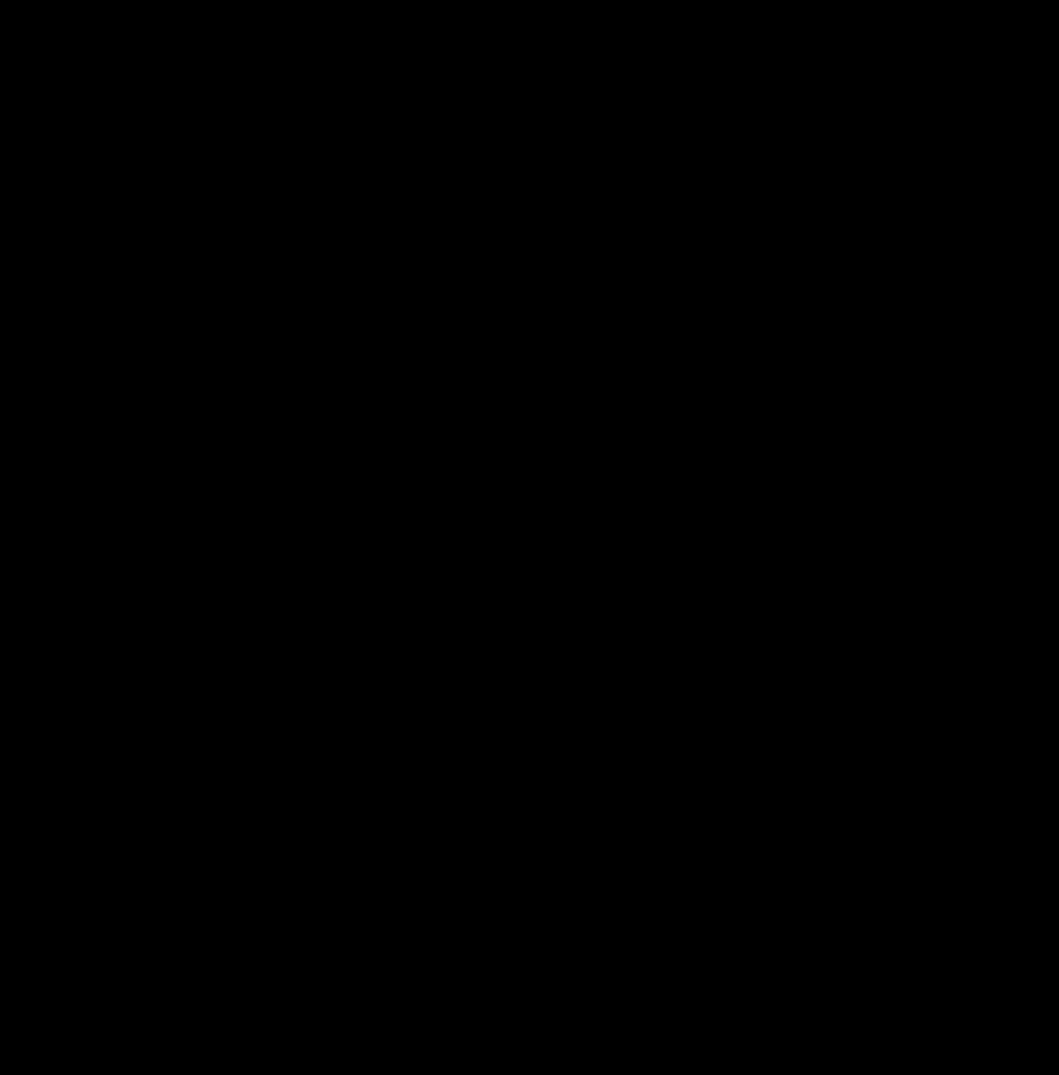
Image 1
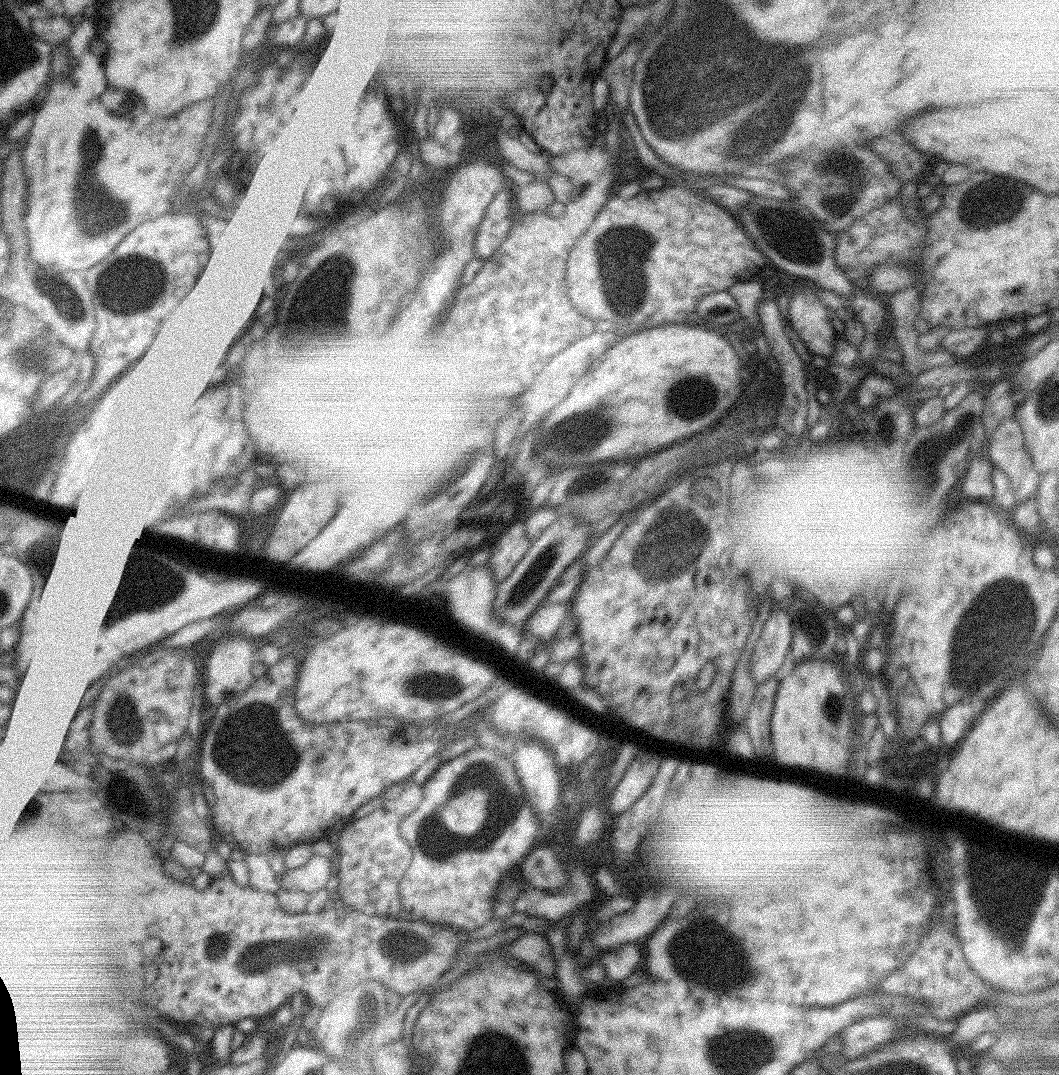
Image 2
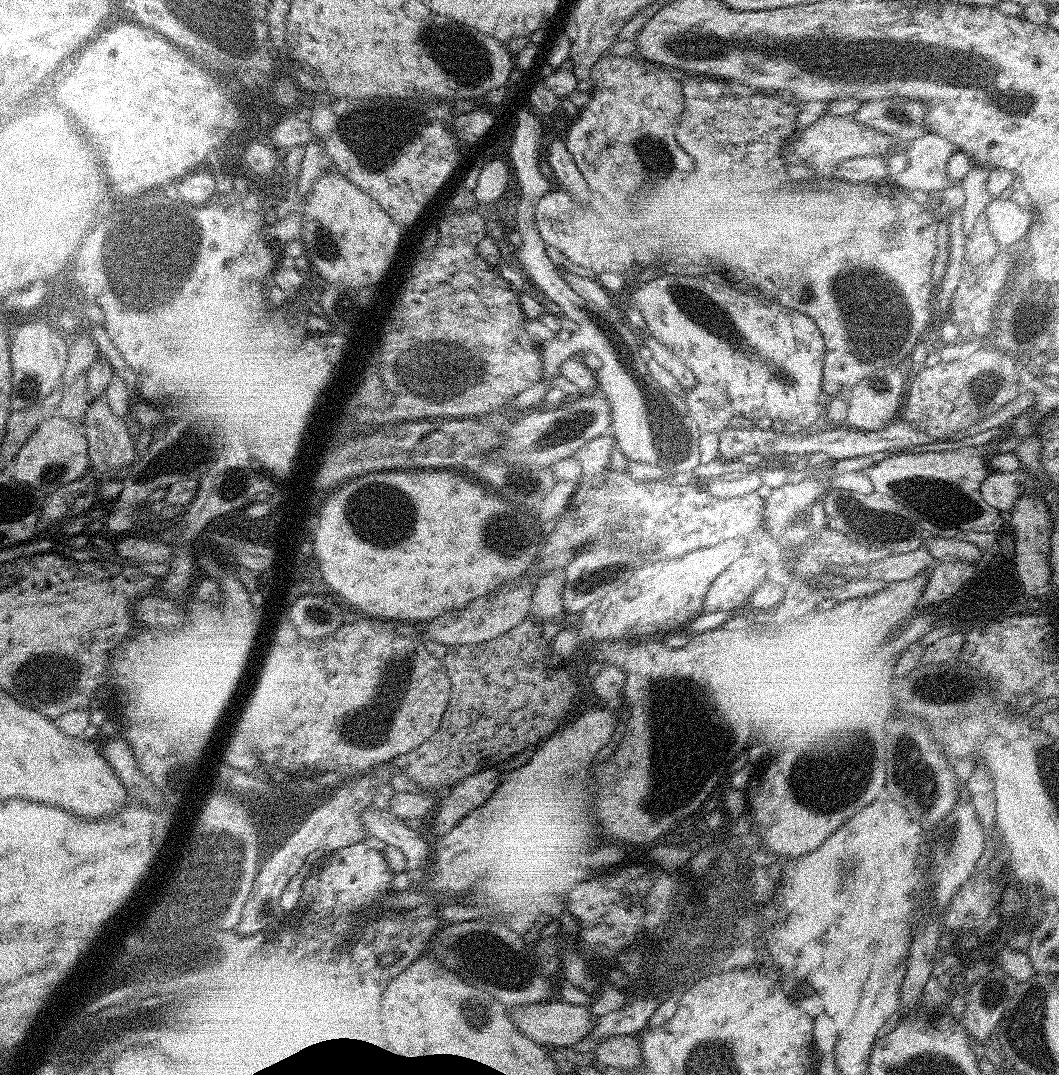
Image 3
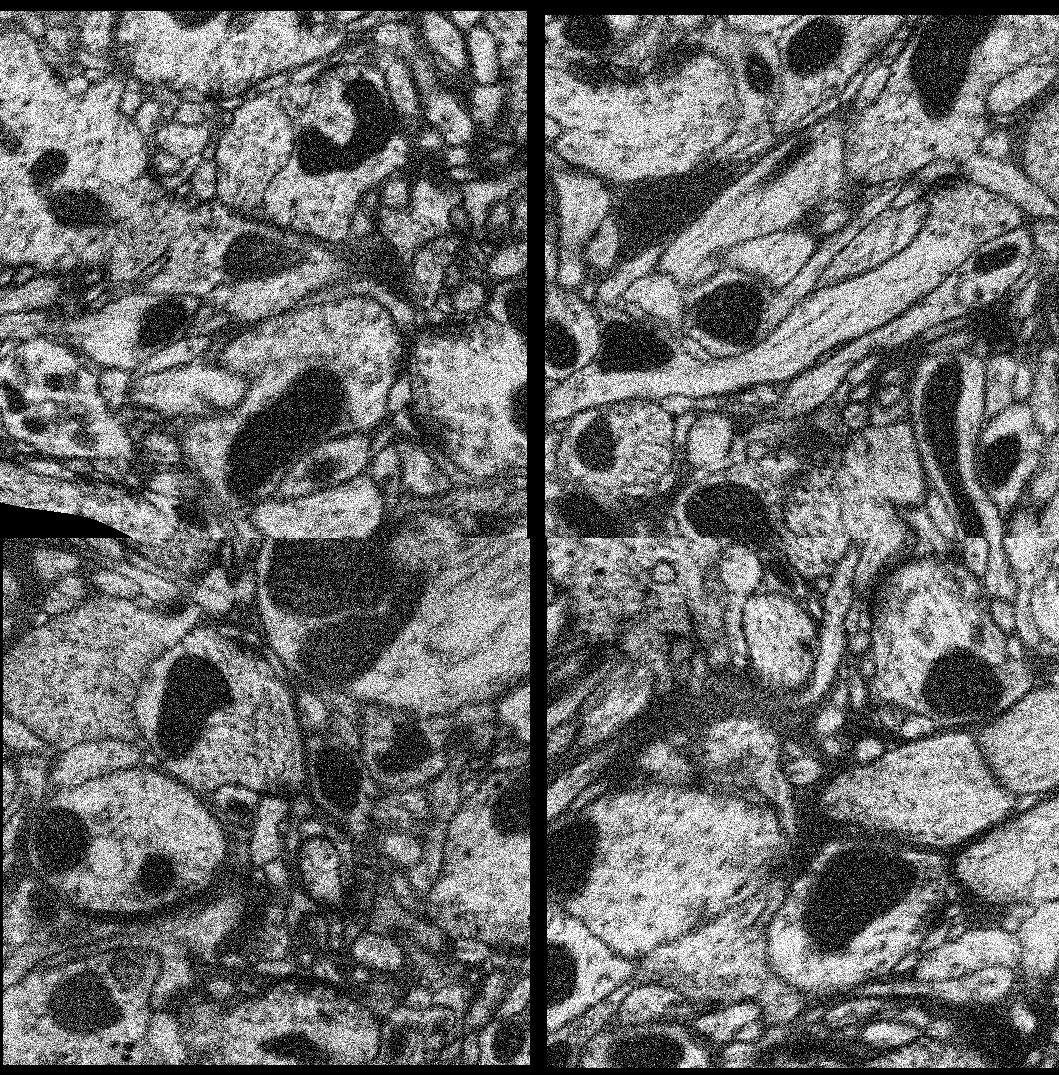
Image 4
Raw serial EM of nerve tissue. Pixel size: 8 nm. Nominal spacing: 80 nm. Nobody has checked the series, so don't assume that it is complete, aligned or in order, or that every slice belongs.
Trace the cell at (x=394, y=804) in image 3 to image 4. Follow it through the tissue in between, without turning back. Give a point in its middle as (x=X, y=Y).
(x=112, y=582)

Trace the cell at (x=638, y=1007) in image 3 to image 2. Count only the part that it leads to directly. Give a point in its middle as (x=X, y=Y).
(x=287, y=9)

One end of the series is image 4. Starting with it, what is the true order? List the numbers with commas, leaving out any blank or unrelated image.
4, 2, 3

